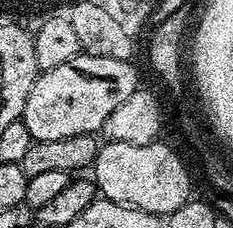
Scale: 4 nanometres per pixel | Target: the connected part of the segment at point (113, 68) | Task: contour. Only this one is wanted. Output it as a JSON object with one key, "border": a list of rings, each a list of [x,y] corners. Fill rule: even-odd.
{"border":[[[81,52],[76,57],[66,60],[66,64],[58,64],[58,68],[39,71],[30,88],[30,96],[26,96],[22,115],[26,128],[30,128],[32,140],[34,142],[66,140],[66,136],[95,135],[103,131],[106,116],[110,116],[110,112],[114,112],[114,108],[124,103],[130,97],[130,92],[134,92],[141,85],[140,78],[132,65],[131,61],[123,62],[106,56],[90,56]]]}

